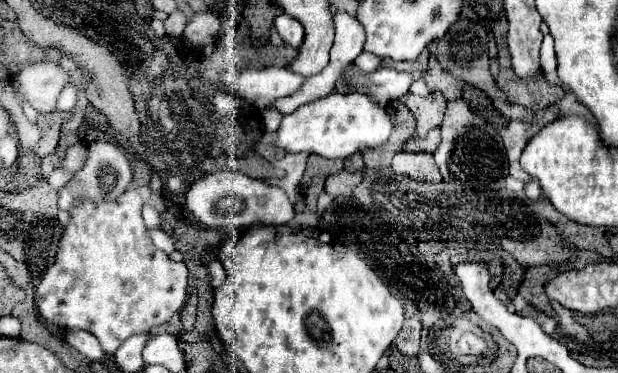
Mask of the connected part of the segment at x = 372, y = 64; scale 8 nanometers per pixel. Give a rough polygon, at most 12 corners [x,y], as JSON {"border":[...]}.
{"border":[[366,51],[356,57],[360,69],[372,71],[380,59]]}

